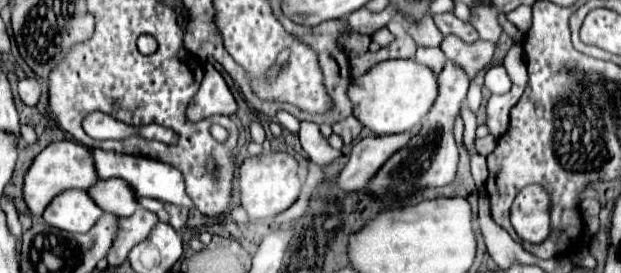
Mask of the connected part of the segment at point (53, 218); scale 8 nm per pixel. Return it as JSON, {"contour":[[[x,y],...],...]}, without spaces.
{"contour":[[[67,190],[57,194],[43,212],[43,220],[65,232],[89,232],[101,216],[101,208],[85,190]]]}

